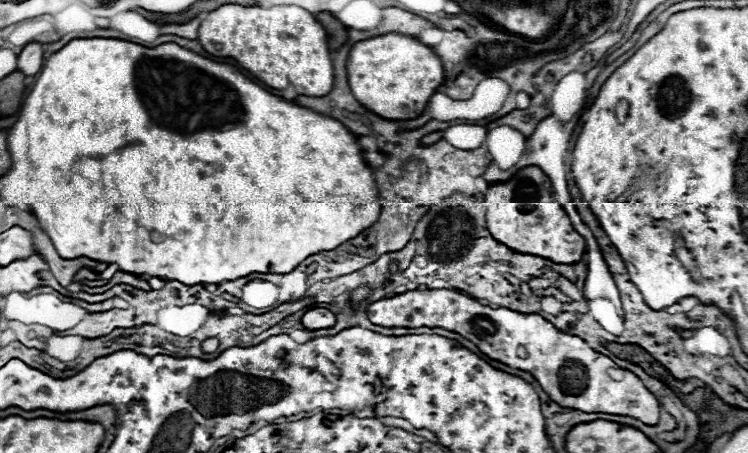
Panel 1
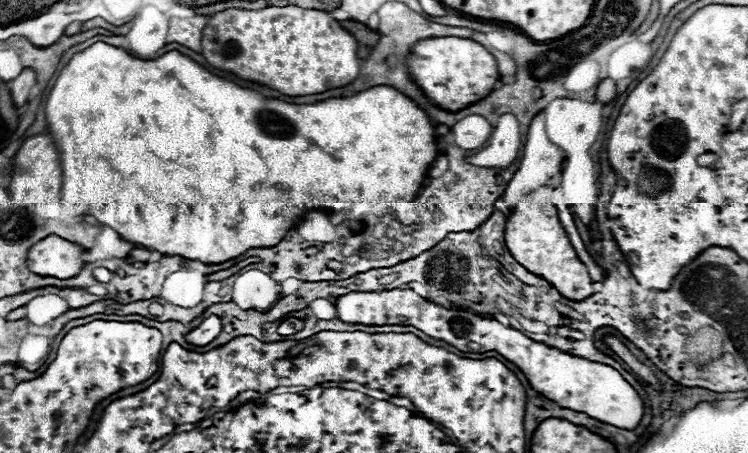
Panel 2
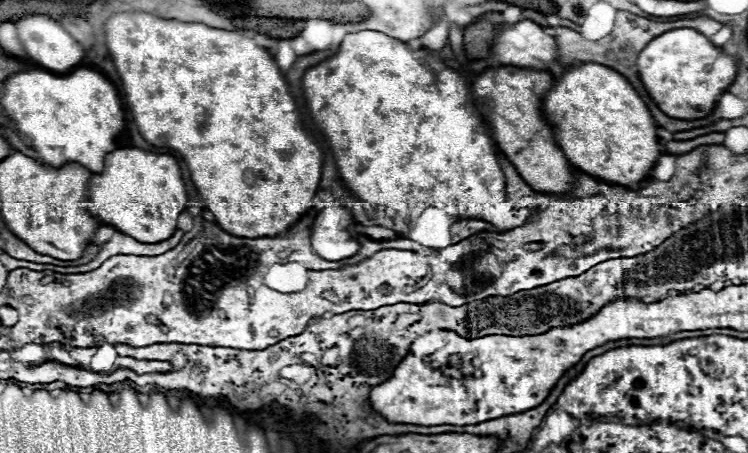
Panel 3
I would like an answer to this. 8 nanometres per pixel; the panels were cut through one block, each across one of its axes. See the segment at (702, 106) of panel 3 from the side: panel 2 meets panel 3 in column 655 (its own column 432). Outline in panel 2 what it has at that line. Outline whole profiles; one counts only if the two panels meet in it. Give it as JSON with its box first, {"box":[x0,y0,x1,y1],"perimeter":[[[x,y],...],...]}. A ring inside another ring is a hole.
{"box":[408,38,500,112],"perimeter":[[[428,38],[420,40],[408,58],[410,74],[422,92],[440,108],[456,112],[486,98],[500,82],[496,58],[478,42],[468,38]]]}

